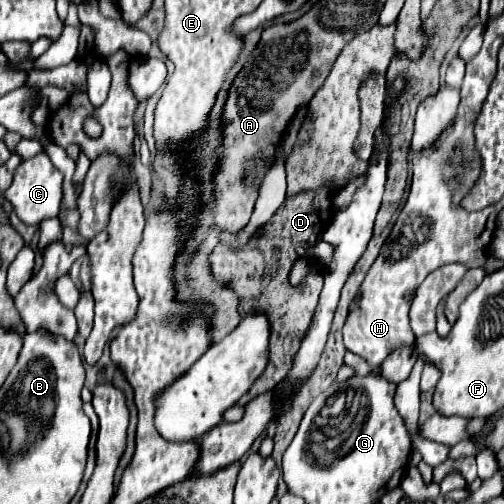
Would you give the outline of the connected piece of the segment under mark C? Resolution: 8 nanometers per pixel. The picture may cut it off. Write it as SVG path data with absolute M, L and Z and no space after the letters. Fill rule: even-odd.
M39 152L37 156L23 160L13 176L13 184L9 186L9 190L3 194L7 202L11 202L11 206L15 208L17 216L25 222L25 224L39 224L45 218L55 218L59 214L59 186L63 182L63 174L53 166L51 158L45 152Z

